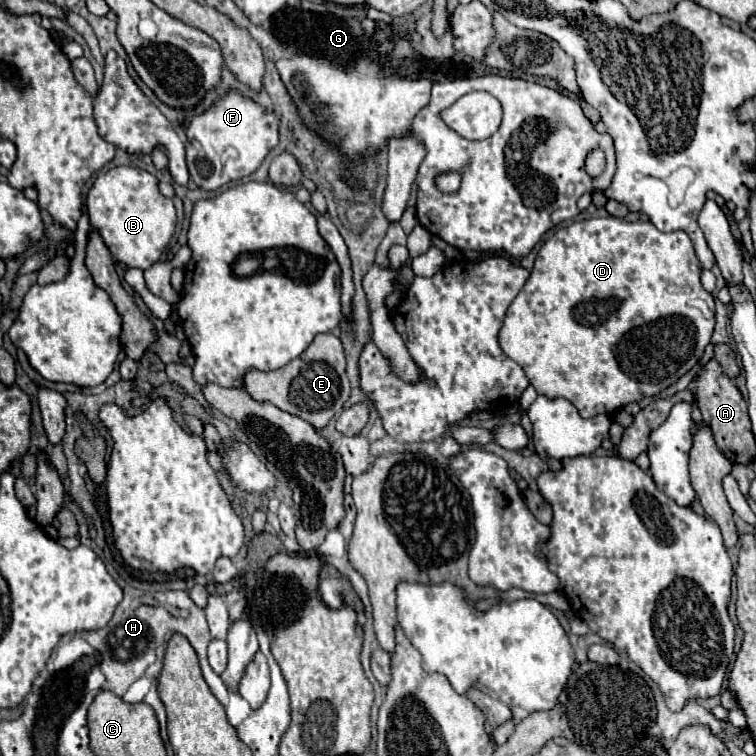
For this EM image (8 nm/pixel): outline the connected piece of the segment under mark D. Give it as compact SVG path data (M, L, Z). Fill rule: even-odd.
M603 217L603 219L585 219L571 223L569 227L559 229L553 237L549 237L535 259L533 271L519 291L519 295L513 299L505 313L505 321L499 329L499 345L503 353L517 361L525 375L529 377L531 385L537 389L539 395L545 395L549 399L567 399L573 403L579 411L581 417L589 419L595 417L597 413L607 413L613 415L619 411L619 407L625 407L629 403L641 401L643 397L653 397L673 385L679 377L683 377L687 371L691 371L695 365L701 363L703 349L711 341L713 327L715 327L715 299L709 291L703 289L701 285L701 265L697 259L697 253L693 249L693 241L689 241L689 235L685 231L673 231L673 233L659 233L653 223L627 223L617 217Z

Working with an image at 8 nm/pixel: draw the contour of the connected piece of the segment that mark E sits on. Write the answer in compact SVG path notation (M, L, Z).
M331 333L317 335L313 343L303 351L303 355L289 361L285 367L277 371L247 371L243 377L243 389L255 401L269 401L281 411L309 421L315 429L323 429L349 399L349 379L345 375L345 355L341 341Z

